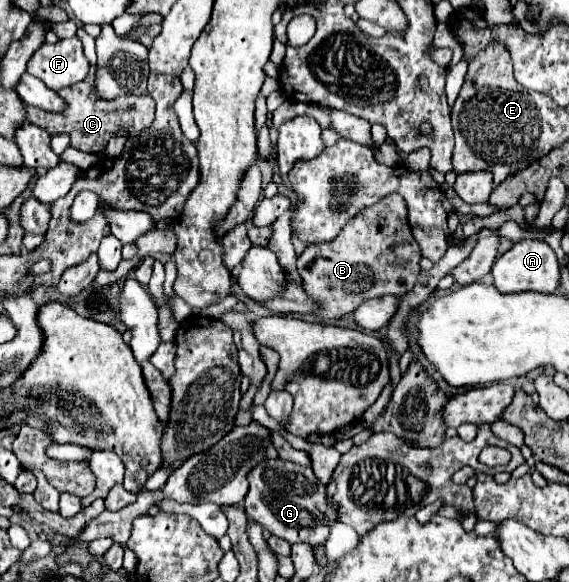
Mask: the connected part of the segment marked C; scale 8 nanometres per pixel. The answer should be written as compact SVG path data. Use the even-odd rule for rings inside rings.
M78 82L74 86L62 88L58 92L66 102L68 108L62 114L50 114L46 110L26 106L26 120L44 128L50 136L56 134L68 134L72 138L72 148L82 150L82 152L104 152L108 140L116 136L120 130L128 132L128 138L134 138L134 134L140 134L154 122L154 100L144 94L144 96L120 96L116 100L102 100L90 92L88 82Z

